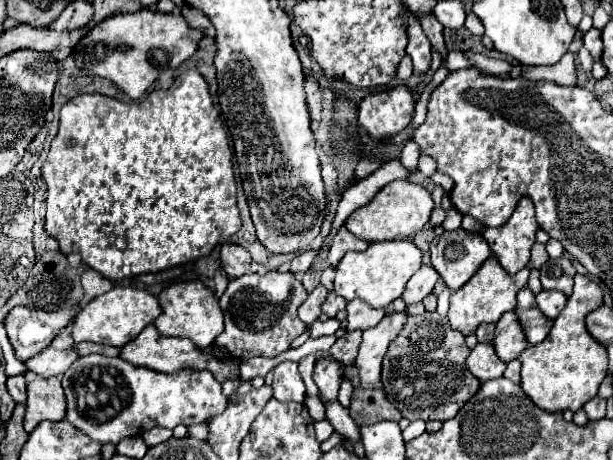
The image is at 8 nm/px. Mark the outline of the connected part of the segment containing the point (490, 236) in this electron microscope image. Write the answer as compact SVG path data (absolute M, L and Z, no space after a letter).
M522 198L504 226L484 228L482 236L490 244L490 250L498 258L502 268L510 274L516 274L530 260L530 248L536 242L536 230L538 222L534 216L532 200Z

